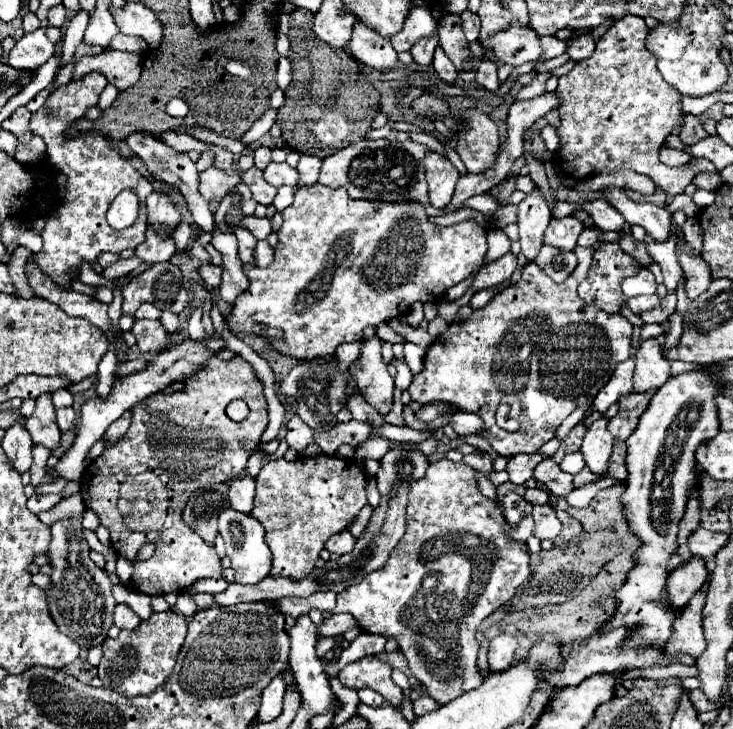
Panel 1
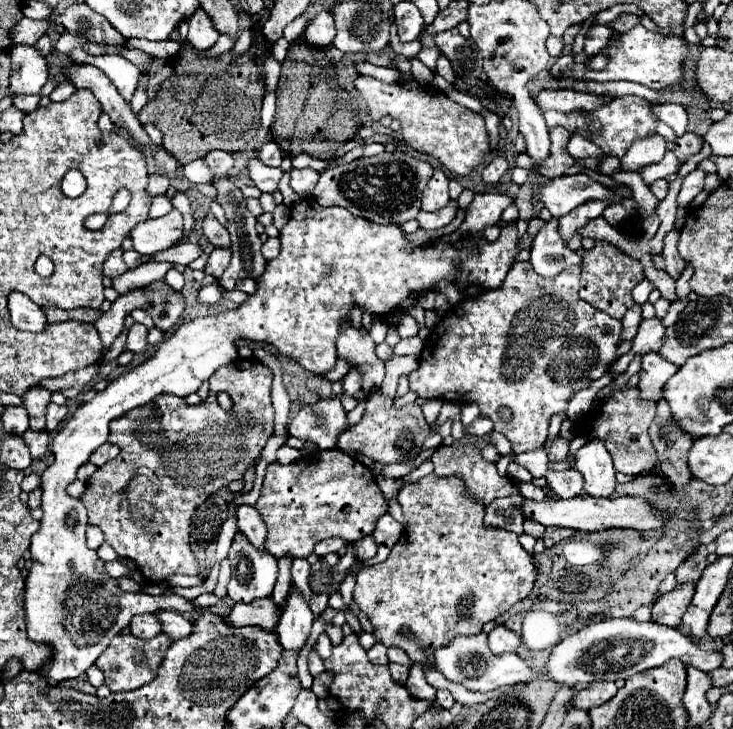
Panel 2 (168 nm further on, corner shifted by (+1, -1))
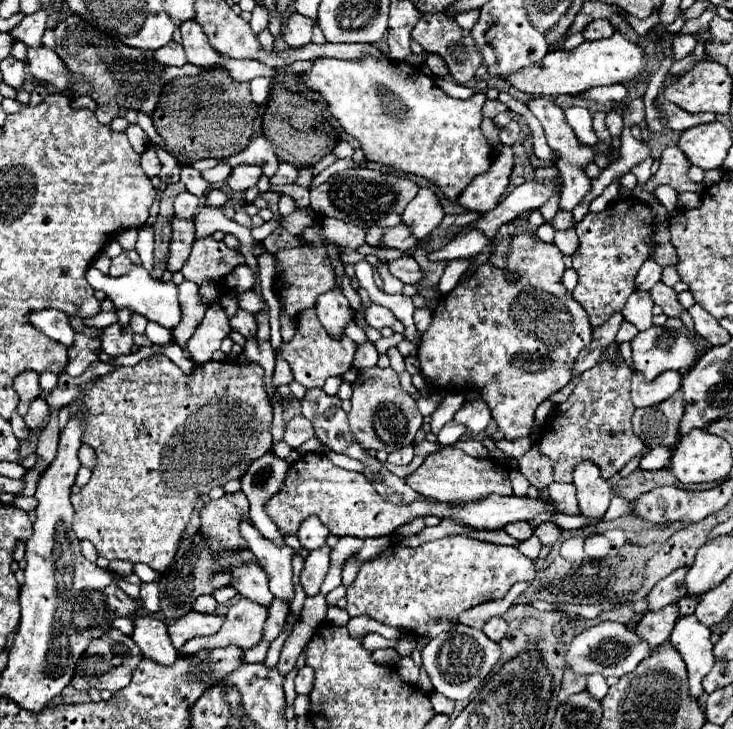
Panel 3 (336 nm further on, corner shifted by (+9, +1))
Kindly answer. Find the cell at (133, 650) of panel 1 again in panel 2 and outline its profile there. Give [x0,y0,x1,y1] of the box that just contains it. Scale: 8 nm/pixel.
[95,633,173,693]

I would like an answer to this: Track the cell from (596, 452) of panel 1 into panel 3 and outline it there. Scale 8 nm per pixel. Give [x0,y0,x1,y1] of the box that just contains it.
[573,461,613,521]

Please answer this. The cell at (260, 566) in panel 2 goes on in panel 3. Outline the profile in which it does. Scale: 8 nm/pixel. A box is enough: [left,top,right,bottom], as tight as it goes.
[231,563,275,607]

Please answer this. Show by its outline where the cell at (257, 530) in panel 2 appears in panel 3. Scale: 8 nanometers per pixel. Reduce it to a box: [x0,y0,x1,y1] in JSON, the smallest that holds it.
[241,519,293,601]

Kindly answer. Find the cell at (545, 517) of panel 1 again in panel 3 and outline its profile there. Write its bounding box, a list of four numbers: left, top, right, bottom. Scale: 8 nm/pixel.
[503,521,533,541]

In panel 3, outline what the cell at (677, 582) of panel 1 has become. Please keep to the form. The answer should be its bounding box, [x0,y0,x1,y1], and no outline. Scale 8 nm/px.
[635,603,677,647]

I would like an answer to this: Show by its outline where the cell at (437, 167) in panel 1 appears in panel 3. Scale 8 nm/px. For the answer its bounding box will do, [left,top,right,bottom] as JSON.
[401,187,443,241]

